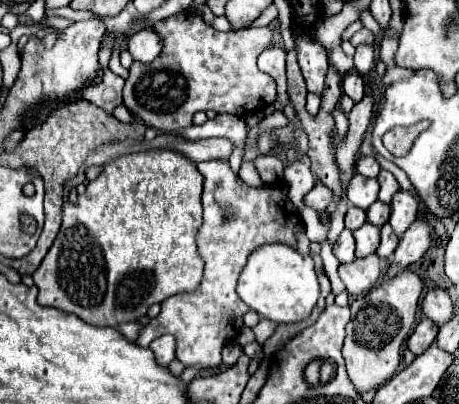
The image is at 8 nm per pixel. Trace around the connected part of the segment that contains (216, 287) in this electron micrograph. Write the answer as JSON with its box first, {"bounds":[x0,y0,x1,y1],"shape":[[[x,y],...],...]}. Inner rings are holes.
{"bounds":[136,159,304,367],"shape":[[[212,159],[196,165],[204,175],[204,223],[198,231],[198,249],[206,261],[202,283],[192,293],[172,295],[162,303],[162,311],[152,319],[136,339],[140,347],[148,347],[152,339],[170,333],[176,337],[176,357],[184,365],[204,363],[218,367],[222,363],[222,347],[230,337],[234,337],[244,321],[242,317],[250,311],[246,303],[236,295],[236,281],[246,265],[250,253],[262,245],[284,243],[296,247],[296,233],[302,231],[304,223],[300,211],[288,199],[288,185],[246,185],[232,169],[228,161]],[[216,209],[216,215],[214,215]]]}

